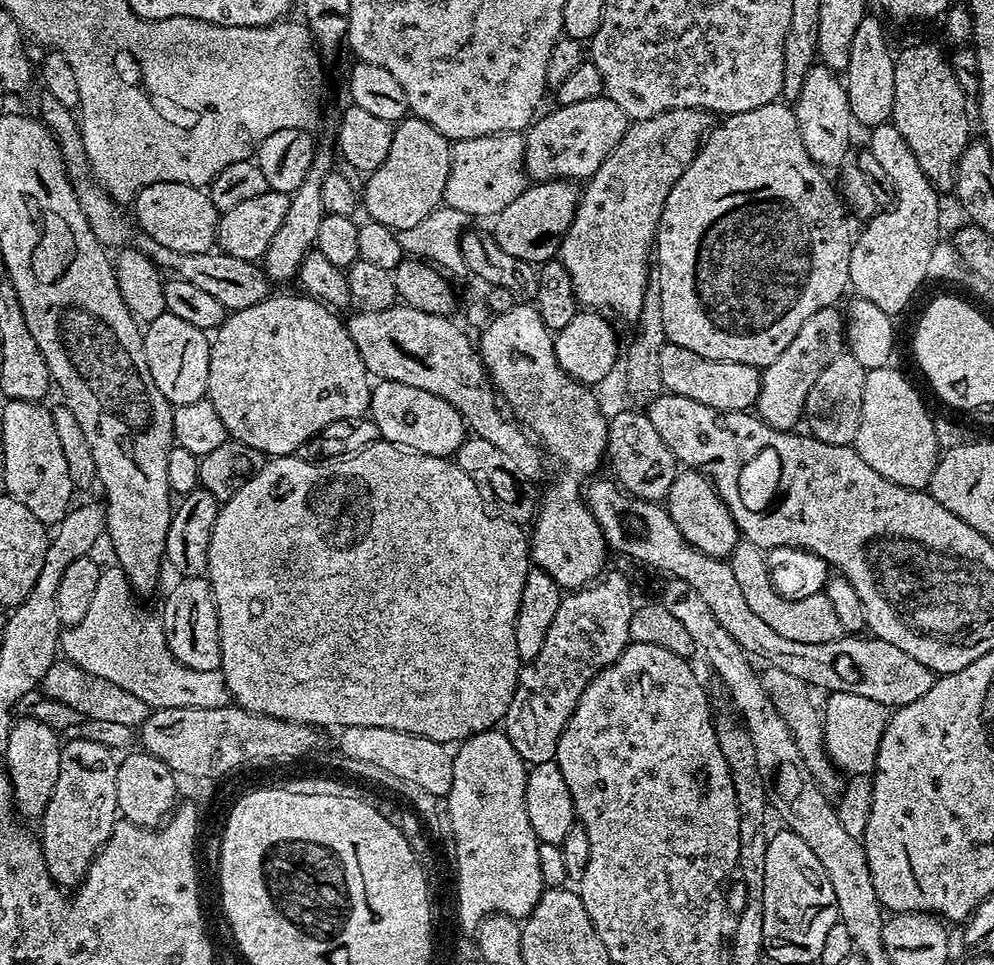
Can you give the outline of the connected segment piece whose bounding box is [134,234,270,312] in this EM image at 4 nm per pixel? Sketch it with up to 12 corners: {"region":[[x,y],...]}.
{"region":[[140,234],[134,246],[157,268],[207,290],[226,310],[270,294],[259,263],[222,250],[178,254]]}

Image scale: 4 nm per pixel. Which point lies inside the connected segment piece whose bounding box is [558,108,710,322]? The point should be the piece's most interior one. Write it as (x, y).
(606, 250)

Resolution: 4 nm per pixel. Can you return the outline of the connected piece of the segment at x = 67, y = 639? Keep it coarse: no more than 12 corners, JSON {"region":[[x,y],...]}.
{"region":[[105,567],[63,655],[149,709],[233,703],[170,654],[159,615]]}

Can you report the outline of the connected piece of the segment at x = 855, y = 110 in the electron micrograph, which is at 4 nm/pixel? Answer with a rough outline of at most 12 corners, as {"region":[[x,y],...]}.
{"region":[[865,14],[854,30],[844,89],[857,125],[889,123],[894,48]]}

